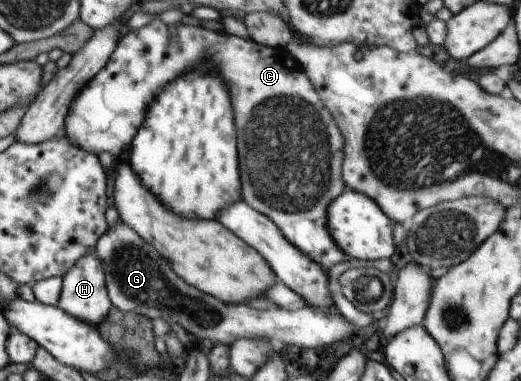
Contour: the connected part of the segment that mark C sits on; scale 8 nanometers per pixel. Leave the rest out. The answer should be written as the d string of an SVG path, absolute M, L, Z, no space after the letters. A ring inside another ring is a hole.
M161 19L138 29L125 29L106 66L74 97L65 118L64 136L90 154L98 156L108 152L116 158L126 150L126 146L133 143L157 94L167 84L204 62L210 62L217 67L217 72L232 98L234 120L238 130L242 200L275 222L288 242L305 255L311 256L312 260L328 272L332 266L342 262L346 255L330 236L326 218L329 204L346 188L343 181L344 139L310 79L285 47L267 47L250 38L243 39L226 32L215 32L182 22L171 26L163 23ZM244 110L250 112L248 122L244 122ZM286 186L292 186L292 190L286 192Z

